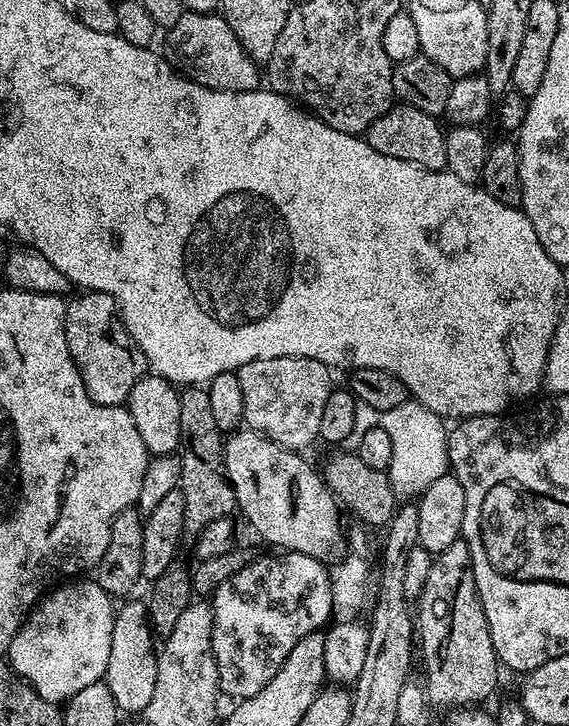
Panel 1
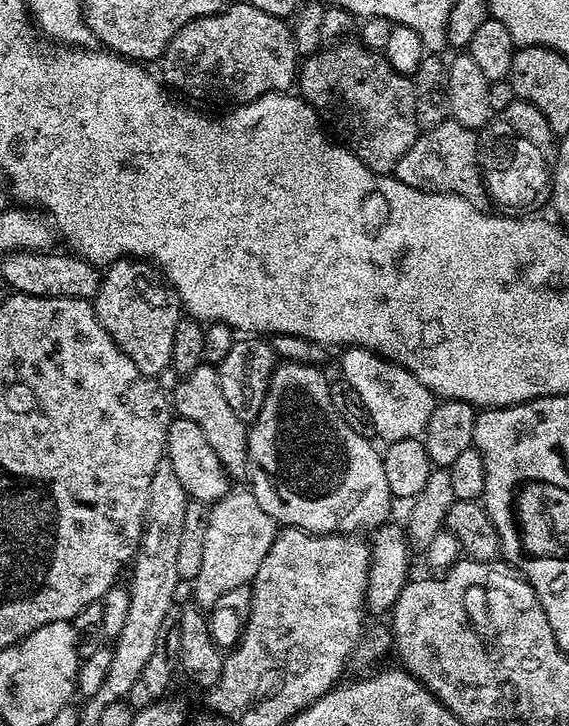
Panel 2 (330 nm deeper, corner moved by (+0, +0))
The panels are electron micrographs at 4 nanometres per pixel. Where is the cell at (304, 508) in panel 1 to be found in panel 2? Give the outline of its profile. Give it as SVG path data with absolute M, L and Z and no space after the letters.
M202 363L175 382L176 389L170 392L170 404L175 415L190 418L190 422L198 422L198 426L202 426L202 434L206 434L206 442L214 446L214 454L218 454L229 477L243 477L248 470L246 432L239 423L234 422L236 415L222 395L222 382L218 382L216 368L211 363Z

